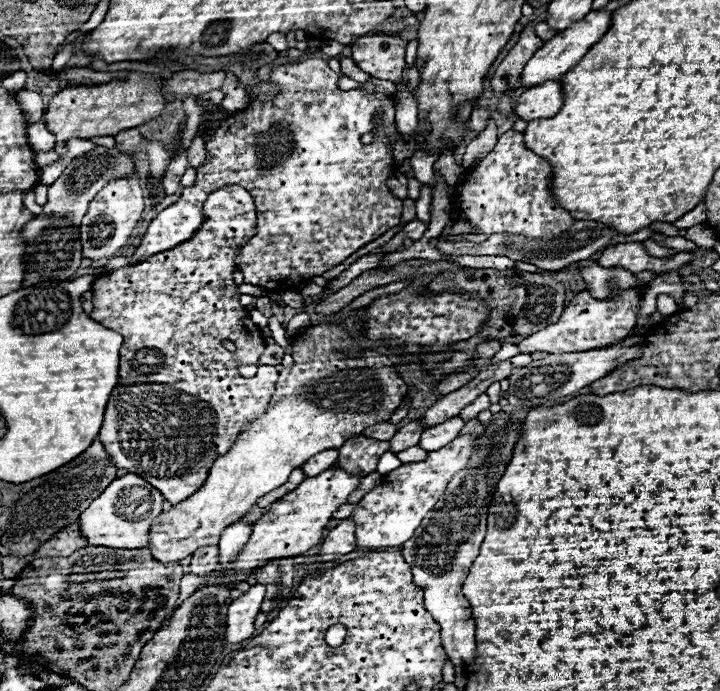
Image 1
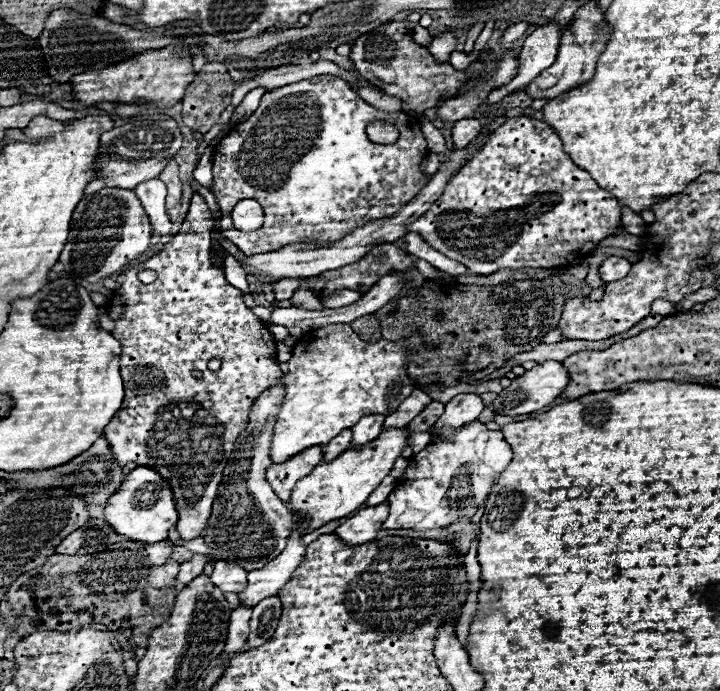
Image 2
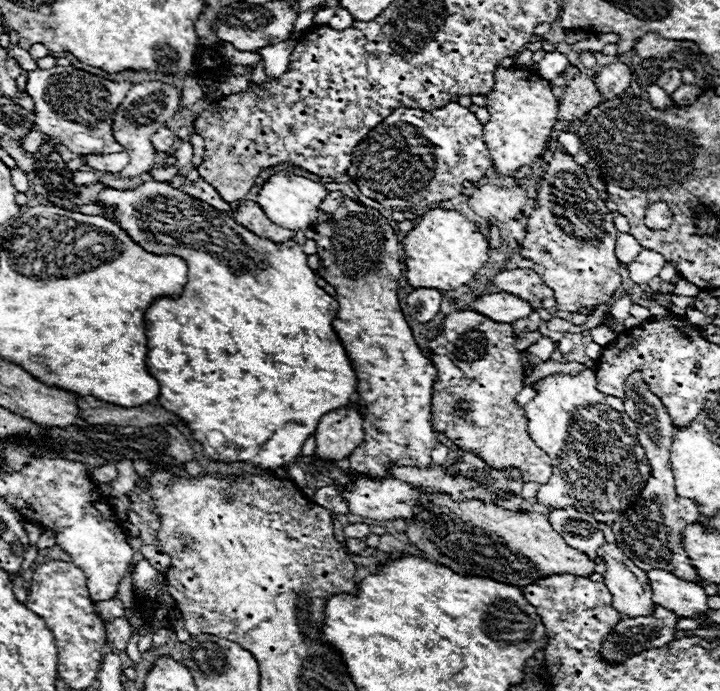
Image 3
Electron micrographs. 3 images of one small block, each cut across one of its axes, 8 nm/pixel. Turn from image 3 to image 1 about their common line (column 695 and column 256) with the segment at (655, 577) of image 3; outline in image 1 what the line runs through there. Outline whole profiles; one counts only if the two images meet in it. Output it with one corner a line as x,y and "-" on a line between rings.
254,584
248,592
244,592
240,598
232,600
228,606
228,628
226,628
226,640
236,644
252,636
254,632
254,618
260,612
260,604
264,600
264,586

